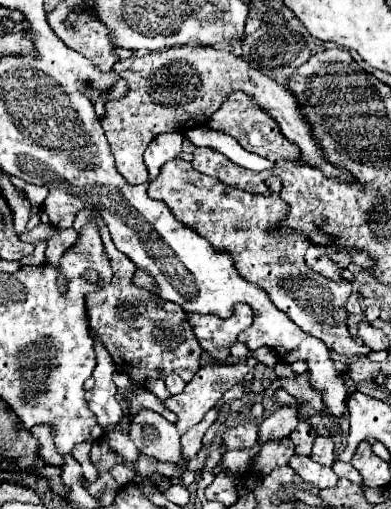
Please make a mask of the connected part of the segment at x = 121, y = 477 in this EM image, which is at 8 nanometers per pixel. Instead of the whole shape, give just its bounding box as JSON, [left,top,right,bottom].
[111,465,135,487]

